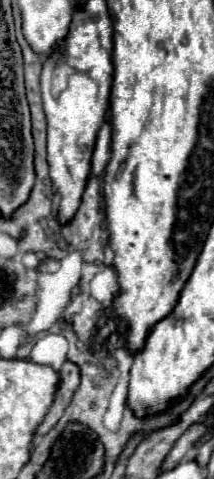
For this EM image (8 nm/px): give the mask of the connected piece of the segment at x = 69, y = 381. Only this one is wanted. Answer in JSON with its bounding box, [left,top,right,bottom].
[37,361,81,435]

